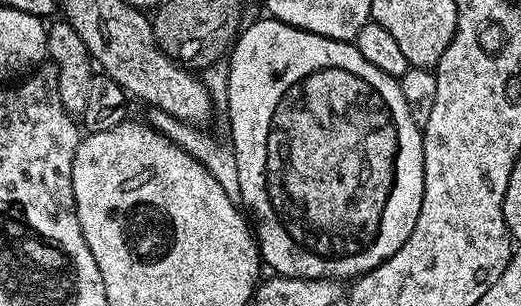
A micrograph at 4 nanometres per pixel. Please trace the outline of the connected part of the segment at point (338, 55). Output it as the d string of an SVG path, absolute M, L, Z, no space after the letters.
M262 18L252 27L247 25L242 28L241 34L230 48L227 68L225 110L231 118L229 143L237 161L242 206L253 220L253 234L259 244L262 262L266 266L268 263L274 274L302 279L352 280L354 277L367 274L389 257L393 257L393 253L397 253L397 249L401 249L401 245L409 241L409 233L413 233L413 225L417 225L417 213L421 213L423 196L422 130L415 124L413 117L409 117L409 105L405 105L405 97L401 97L398 79L381 73L377 65L369 65L369 61L361 57L354 42L309 33L301 30L300 27L291 27L287 23L282 23L279 19Z

